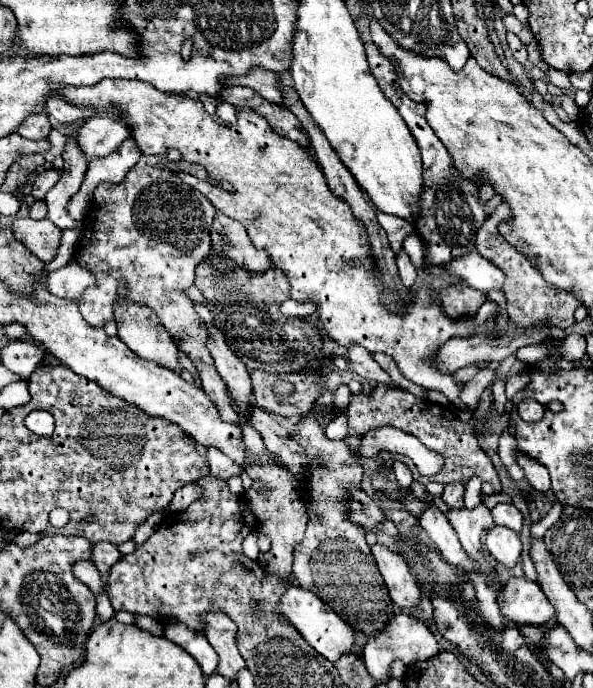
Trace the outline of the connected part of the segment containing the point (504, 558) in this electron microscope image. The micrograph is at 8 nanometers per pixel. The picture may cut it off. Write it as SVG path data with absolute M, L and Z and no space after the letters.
M493 527L485 539L487 551L507 569L513 569L521 557L521 539L507 527Z

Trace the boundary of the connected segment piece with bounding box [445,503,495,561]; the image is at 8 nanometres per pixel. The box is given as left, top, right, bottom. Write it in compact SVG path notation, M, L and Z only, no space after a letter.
M481 503L475 509L451 509L445 513L447 519L451 521L453 529L457 531L457 537L463 545L463 549L467 551L467 555L473 561L481 561L487 559L481 551L481 537L485 533L485 529L491 529L493 517L491 517L491 509L487 509L485 503Z

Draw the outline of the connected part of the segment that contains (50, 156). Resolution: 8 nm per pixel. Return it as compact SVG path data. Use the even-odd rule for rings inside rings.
M51 131L49 133L49 143L51 143L51 149L49 151L45 151L43 153L43 157L45 157L45 161L53 161L55 157L61 157L63 155L63 149L65 149L65 143L67 143L67 137L63 135L63 133L59 133L59 131Z

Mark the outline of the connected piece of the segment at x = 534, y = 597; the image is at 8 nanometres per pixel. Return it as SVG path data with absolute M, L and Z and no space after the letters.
M511 577L497 595L503 617L511 625L539 627L553 619L555 609L541 587L525 577Z

